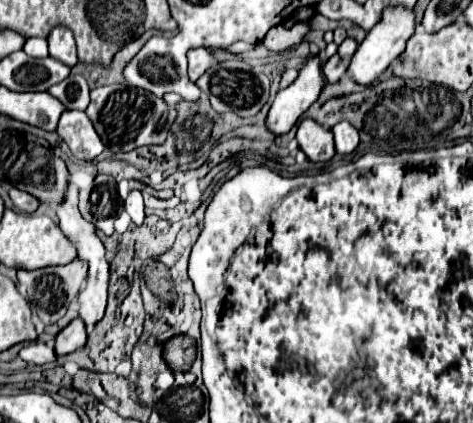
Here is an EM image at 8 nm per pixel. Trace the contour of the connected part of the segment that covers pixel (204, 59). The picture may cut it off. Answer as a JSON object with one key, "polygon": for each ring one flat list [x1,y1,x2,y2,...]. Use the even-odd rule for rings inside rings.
{"polygon":[[197,47,197,49,189,49,187,53,187,61,189,61,189,79,197,81,211,65,211,53,205,47]]}

